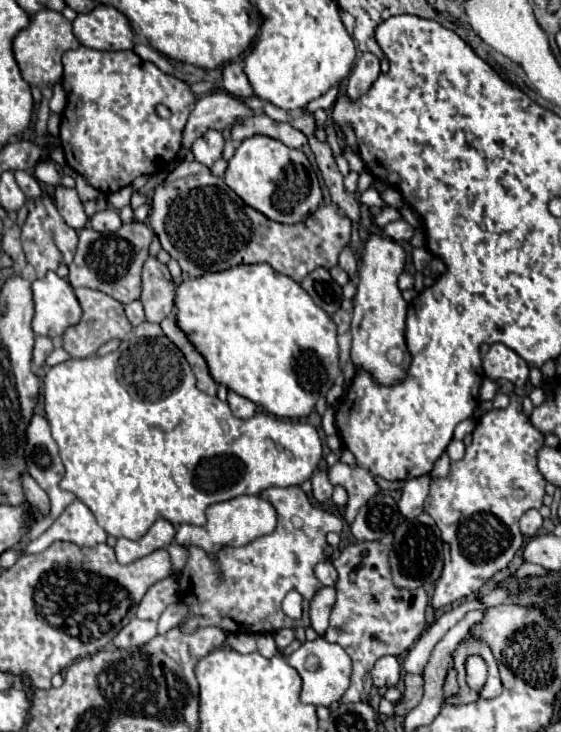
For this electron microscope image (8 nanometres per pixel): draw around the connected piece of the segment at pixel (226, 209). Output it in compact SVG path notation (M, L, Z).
M182 160L152 196L150 226L162 248L190 278L228 270L240 264L268 262L276 272L302 282L314 268L338 264L340 250L350 242L352 220L338 212L336 204L320 204L304 222L280 224L244 204L226 182L196 160Z

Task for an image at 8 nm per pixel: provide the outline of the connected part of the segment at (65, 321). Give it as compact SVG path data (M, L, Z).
M48 272L44 278L32 282L32 298L32 328L38 336L60 338L70 324L80 320L82 310L76 302L72 286L54 272Z

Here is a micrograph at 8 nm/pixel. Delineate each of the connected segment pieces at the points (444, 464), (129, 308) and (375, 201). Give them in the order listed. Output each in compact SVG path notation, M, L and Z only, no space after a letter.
M444 454L436 464L434 464L434 468L432 468L432 472L430 472L430 478L444 478L444 476L448 476L450 474L450 458Z
M134 300L132 304L126 304L126 316L128 316L132 326L138 326L138 324L142 324L146 320L144 318L144 308L142 308L142 304L138 300Z
M373 184L361 194L360 202L368 207L376 206L382 209L386 207L386 204L384 204L383 200L380 198Z

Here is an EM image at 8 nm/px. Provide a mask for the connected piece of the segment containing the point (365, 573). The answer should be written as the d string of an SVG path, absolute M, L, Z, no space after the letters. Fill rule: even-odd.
M380 542L350 544L342 550L340 558L334 560L338 570L336 604L332 608L330 628L324 640L340 644L354 662L352 682L340 704L366 702L372 690L372 666L386 654L404 654L426 630L426 604L428 596L424 590L396 590L388 570L388 546Z

